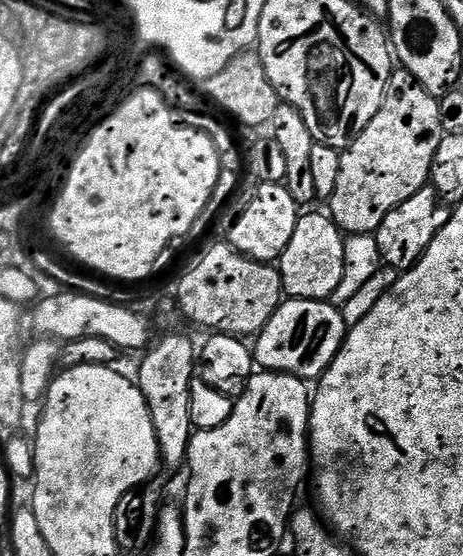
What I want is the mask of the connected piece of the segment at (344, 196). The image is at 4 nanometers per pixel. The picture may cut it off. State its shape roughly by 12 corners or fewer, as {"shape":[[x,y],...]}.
{"shape":[[394,68],[327,213],[376,234],[429,184],[438,98]]}

